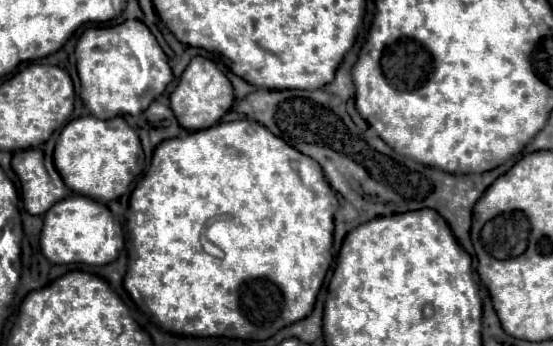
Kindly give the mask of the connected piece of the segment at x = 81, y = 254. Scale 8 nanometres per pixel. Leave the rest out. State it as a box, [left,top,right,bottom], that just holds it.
[41,196,125,266]

